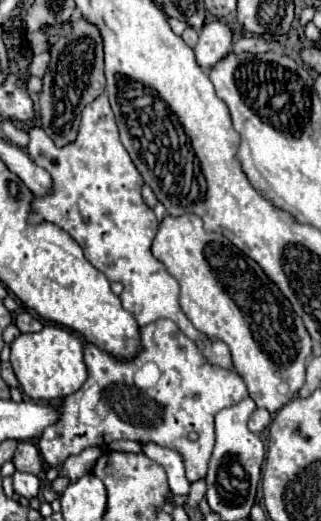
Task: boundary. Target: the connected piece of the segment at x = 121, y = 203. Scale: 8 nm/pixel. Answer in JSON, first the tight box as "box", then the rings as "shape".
{"box":[26,94,234,370],"shape":[[[102,94],[84,108],[76,142],[64,148],[54,146],[54,142],[40,126],[30,128],[28,134],[30,142],[26,148],[30,158],[38,166],[42,166],[54,180],[52,192],[48,196],[34,198],[30,222],[46,220],[60,226],[80,244],[86,260],[94,268],[98,268],[110,282],[122,282],[122,306],[136,316],[140,326],[152,324],[160,318],[168,318],[176,322],[178,328],[198,344],[198,348],[214,366],[232,370],[234,366],[228,354],[228,346],[220,340],[208,340],[190,324],[178,302],[178,282],[150,252],[158,222],[154,210],[148,208],[140,196],[140,188],[144,182],[140,172],[136,172],[136,166],[132,164],[128,152],[124,152],[124,146],[120,144],[108,96]]]}

